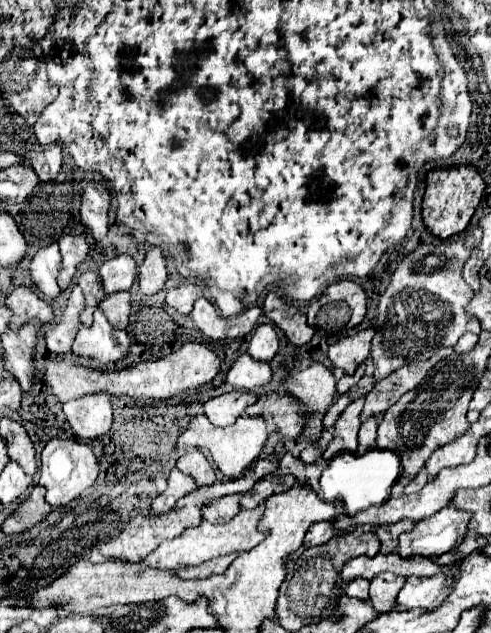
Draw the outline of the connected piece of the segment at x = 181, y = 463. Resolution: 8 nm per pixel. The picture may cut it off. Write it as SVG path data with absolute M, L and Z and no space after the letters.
M189 451L183 457L177 459L177 469L185 475L191 475L197 481L197 487L213 485L215 483L215 471L209 463L209 459L201 451Z

